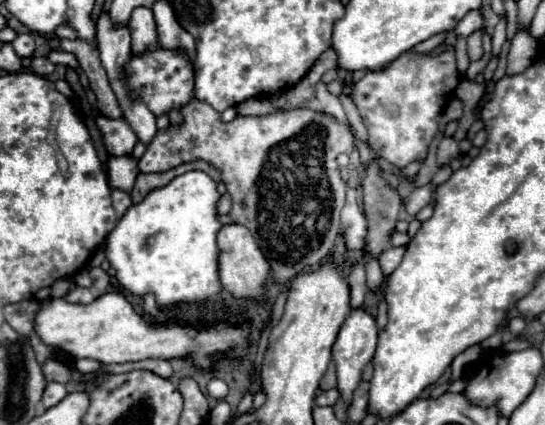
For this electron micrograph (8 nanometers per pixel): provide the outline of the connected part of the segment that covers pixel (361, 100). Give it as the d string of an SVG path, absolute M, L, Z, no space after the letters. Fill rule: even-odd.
M449 49L449 51L439 53L439 55L407 51L399 59L395 59L387 69L383 69L379 73L367 73L361 81L357 81L353 85L351 99L357 105L359 115L367 127L367 133L369 133L367 143L369 143L371 151L375 155L387 159L391 165L397 165L399 169L401 169L401 165L407 165L411 161L425 159L427 147L437 133L437 117L439 117L441 109L445 107L447 93L451 95L451 89L447 87L447 83L451 79L453 79L453 83L459 83L455 53Z

